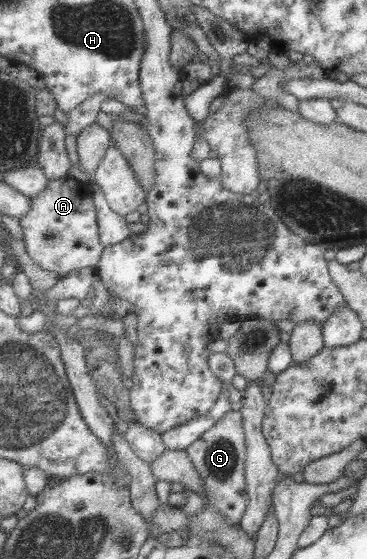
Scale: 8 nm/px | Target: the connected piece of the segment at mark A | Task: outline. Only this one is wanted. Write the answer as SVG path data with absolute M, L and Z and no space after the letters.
M60 177L48 183L46 191L31 197L31 209L21 218L24 239L29 255L43 268L67 275L72 271L98 266L105 246L102 244L97 206L91 190L91 182L73 177Z

